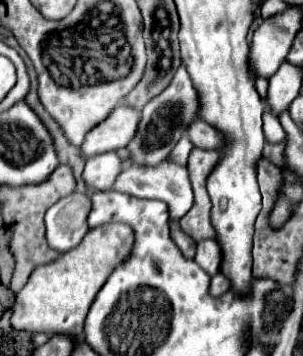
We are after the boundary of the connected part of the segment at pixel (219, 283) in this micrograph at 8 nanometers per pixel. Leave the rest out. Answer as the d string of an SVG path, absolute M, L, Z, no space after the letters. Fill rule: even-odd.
M217 273L213 279L211 279L211 291L215 295L223 295L225 291L229 291L229 279L225 279L223 273Z

